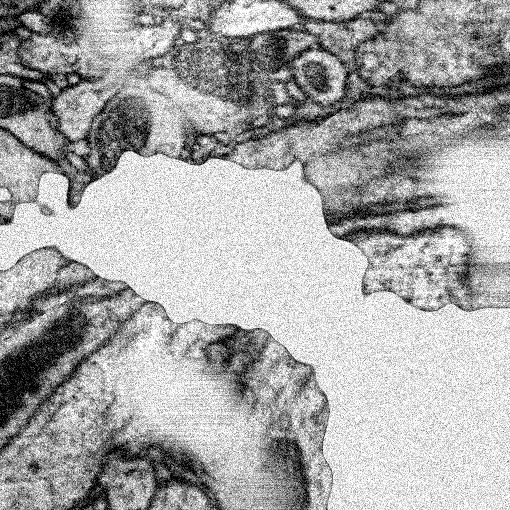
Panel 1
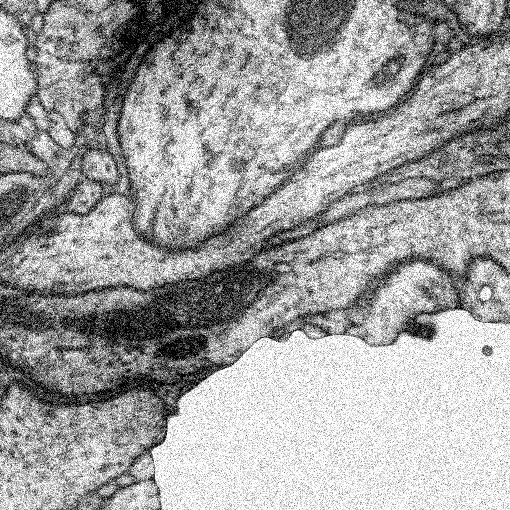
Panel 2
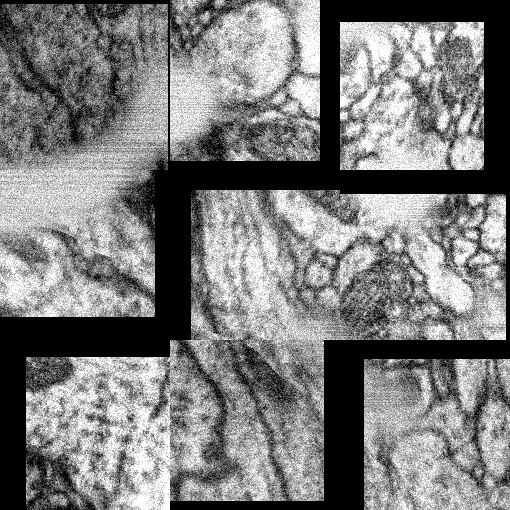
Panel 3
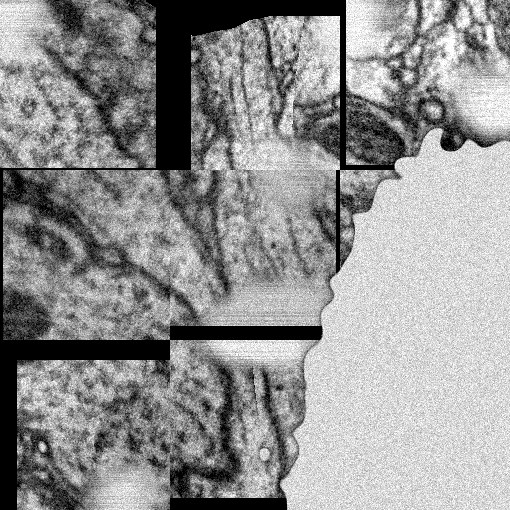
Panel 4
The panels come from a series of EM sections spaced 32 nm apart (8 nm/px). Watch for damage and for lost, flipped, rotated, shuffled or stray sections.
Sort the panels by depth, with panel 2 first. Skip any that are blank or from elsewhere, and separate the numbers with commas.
2, 3, 4, 1

